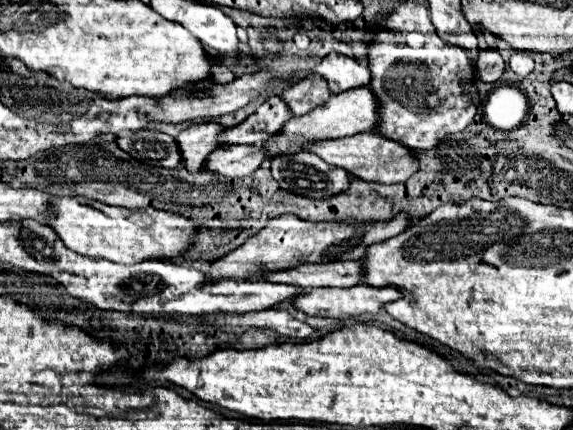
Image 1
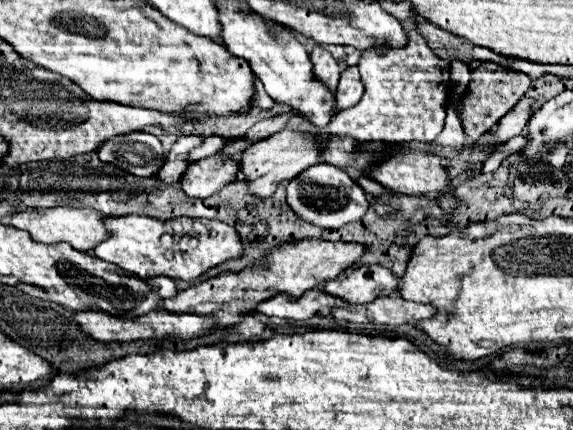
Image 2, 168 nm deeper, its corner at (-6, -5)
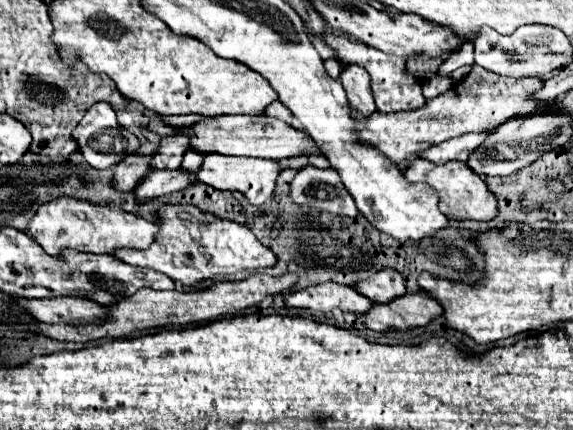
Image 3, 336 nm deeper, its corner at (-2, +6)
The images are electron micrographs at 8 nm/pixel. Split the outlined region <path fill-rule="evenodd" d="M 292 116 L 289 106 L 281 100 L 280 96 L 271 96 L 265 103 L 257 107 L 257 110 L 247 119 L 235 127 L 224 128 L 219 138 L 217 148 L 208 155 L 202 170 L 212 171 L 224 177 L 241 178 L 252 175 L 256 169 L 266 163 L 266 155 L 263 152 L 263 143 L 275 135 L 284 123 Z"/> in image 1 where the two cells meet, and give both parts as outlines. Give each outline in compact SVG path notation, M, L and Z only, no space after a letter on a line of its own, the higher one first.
M273 95L239 125L224 128L219 143L262 147L263 143L273 137L291 116L292 112L284 100L281 100L280 96Z
M218 143L217 148L209 153L202 170L234 179L252 175L265 163L266 155L262 147Z

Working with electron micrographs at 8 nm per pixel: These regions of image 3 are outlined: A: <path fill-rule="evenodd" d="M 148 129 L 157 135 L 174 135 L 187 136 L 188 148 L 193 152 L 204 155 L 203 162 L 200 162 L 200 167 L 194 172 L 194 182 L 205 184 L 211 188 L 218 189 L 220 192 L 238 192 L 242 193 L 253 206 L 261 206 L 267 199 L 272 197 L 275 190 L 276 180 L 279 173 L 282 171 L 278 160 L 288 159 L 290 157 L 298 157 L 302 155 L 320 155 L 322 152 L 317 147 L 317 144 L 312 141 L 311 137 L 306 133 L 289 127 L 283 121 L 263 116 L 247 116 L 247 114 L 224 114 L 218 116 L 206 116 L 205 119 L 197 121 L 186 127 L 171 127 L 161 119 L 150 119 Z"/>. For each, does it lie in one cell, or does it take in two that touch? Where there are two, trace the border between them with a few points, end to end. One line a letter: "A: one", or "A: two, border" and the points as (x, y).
A: two, border (204, 156), (215, 152), (218, 155), (270, 158), (277, 161)

